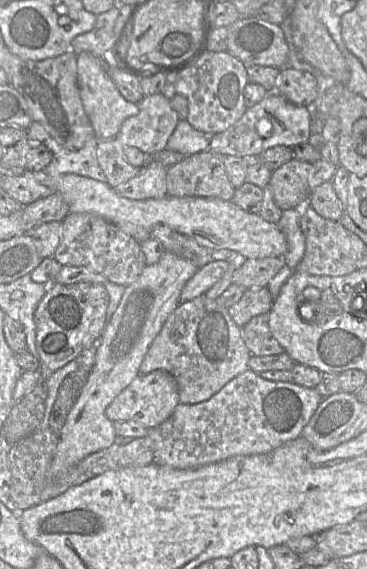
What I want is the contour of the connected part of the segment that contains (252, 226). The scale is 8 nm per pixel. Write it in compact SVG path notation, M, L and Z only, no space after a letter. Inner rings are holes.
M64 174L59 176L45 176L43 183L54 192L61 194L70 213L91 213L97 215L141 243L151 237L151 229L157 224L165 224L173 230L192 237L200 246L211 251L230 249L238 252L242 259L261 259L268 257L283 257L287 250L287 241L284 233L277 224L269 223L259 214L244 211L232 200L226 201L217 197L174 197L166 195L160 199L132 200L116 193L107 183L77 174Z

